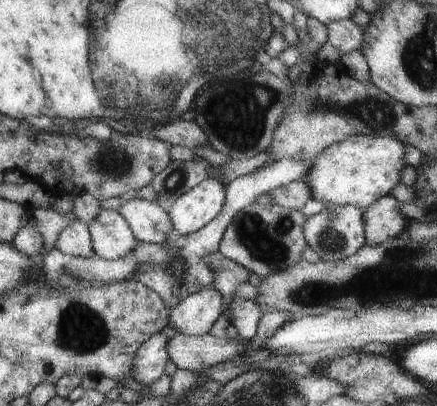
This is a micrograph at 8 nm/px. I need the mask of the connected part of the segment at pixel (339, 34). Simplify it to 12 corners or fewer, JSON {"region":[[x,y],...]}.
{"region":[[351,19],[326,25],[327,40],[342,54],[364,46],[365,29]]}

